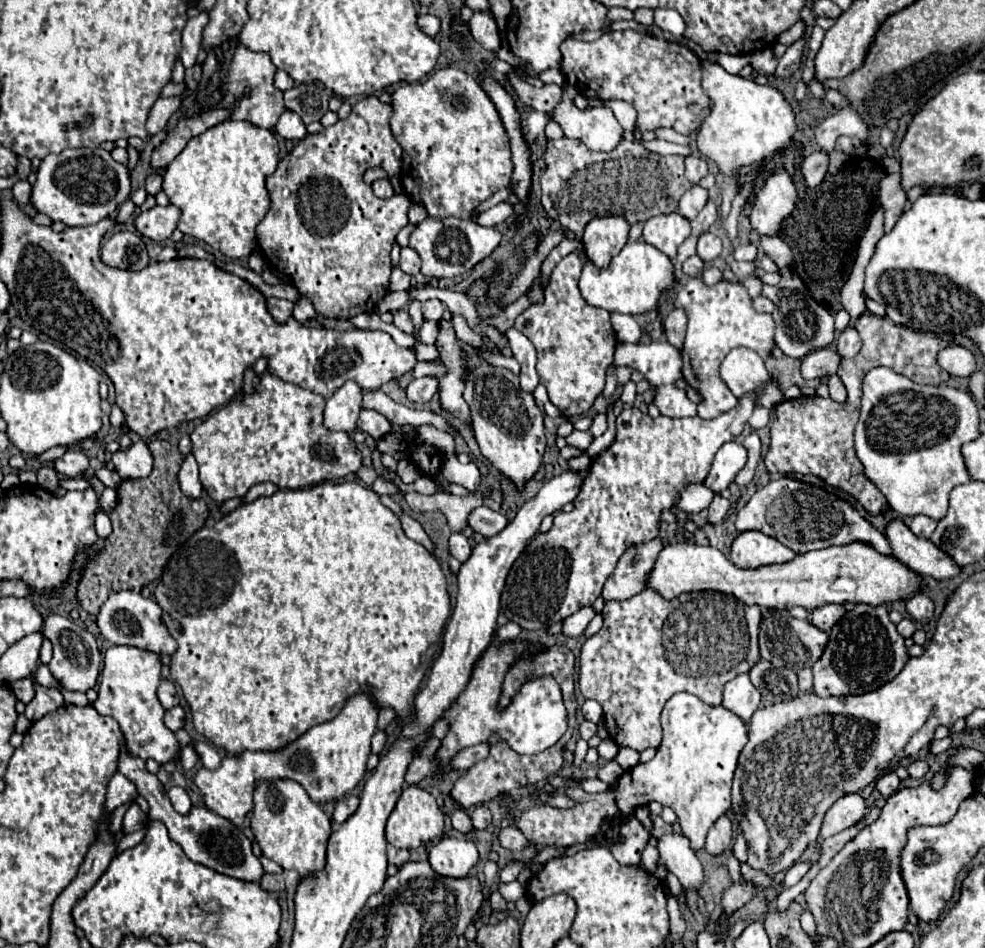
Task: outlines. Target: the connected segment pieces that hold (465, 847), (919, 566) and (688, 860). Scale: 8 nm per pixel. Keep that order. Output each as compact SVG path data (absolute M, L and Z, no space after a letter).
M443 838L429 852L431 868L447 878L465 878L477 864L479 852L475 842L459 838Z
M893 520L887 526L885 538L889 540L895 558L921 576L929 576L935 580L949 580L961 572L961 566L957 566L953 558L949 558L931 540L917 538L899 520Z
M677 832L671 834L663 834L657 842L657 852L659 852L659 860L657 860L657 870L655 876L661 880L667 876L667 872L675 874L679 878L679 882L683 884L683 888L687 890L697 890L703 876L703 866L697 858L697 854L691 850L689 846L689 838Z

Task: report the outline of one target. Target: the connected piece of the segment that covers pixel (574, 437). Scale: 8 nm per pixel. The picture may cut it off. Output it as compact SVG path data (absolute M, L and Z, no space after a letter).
M573 430L573 432L567 436L567 444L569 444L569 446L575 446L575 448L581 448L581 450L587 450L591 442L593 442L593 436L591 436L589 432Z

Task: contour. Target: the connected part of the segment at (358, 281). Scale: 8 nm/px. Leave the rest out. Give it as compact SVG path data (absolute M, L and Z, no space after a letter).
M367 96L353 106L345 120L311 134L311 148L307 148L305 154L291 152L285 156L277 170L265 180L271 208L257 224L259 250L263 252L265 262L271 262L275 270L287 274L291 284L301 290L301 294L311 300L317 314L325 318L351 318L363 312L373 312L377 302L387 294L391 276L389 254L395 244L395 236L409 224L407 212L411 202L405 196L379 200L371 186L363 182L363 172L373 166L385 168L389 176L397 176L401 172L401 146L389 130L389 118L391 106L379 102L377 96Z

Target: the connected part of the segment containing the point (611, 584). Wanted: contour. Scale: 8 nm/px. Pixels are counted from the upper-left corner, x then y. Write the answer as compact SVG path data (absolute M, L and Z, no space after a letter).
M659 538L653 542L647 542L645 546L633 546L633 550L627 550L621 556L621 562L617 564L617 570L609 576L609 580L603 586L603 600L627 600L639 592L645 590L645 574L653 568L653 562L657 554L661 552L663 544Z

